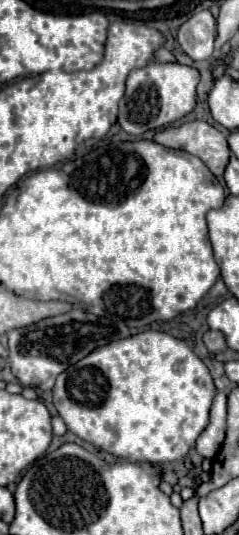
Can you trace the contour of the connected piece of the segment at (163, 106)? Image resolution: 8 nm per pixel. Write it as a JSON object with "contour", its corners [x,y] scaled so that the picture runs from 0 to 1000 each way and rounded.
{"contour":[[[623,114],[607,125],[556,129],[531,144],[531,170],[498,189],[506,241],[548,252],[598,252],[623,241],[657,241],[774,219],[791,207],[808,207],[824,193],[824,170],[816,170],[824,155],[833,155],[833,133],[799,121],[766,121],[741,114],[724,118]]]}

